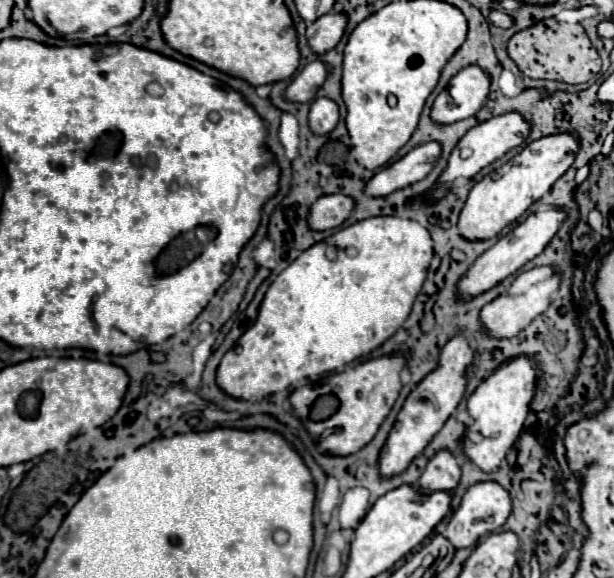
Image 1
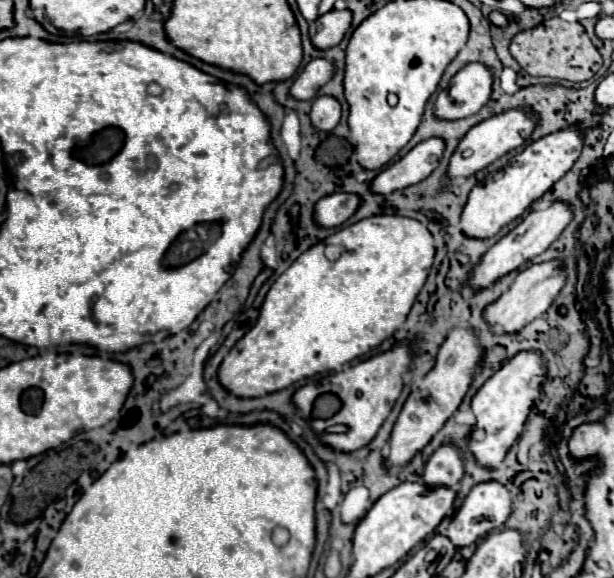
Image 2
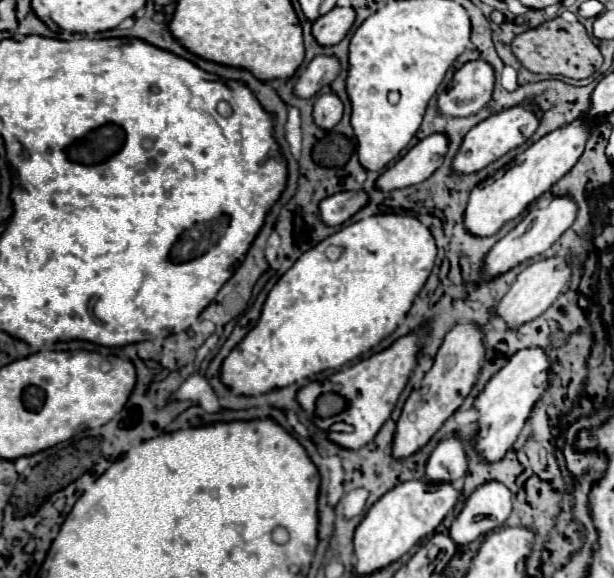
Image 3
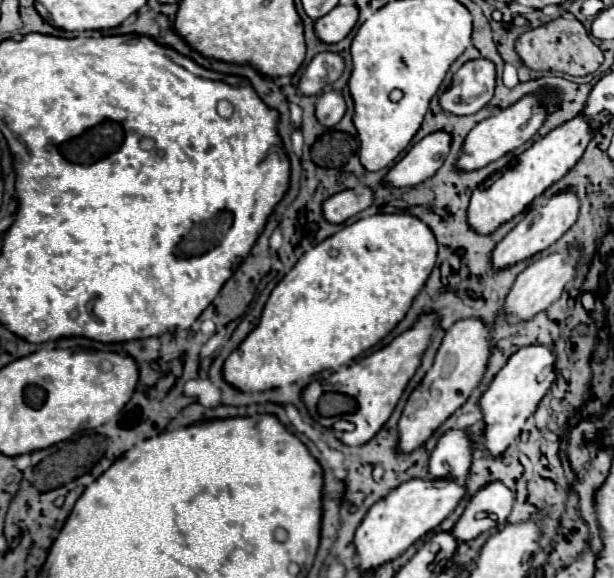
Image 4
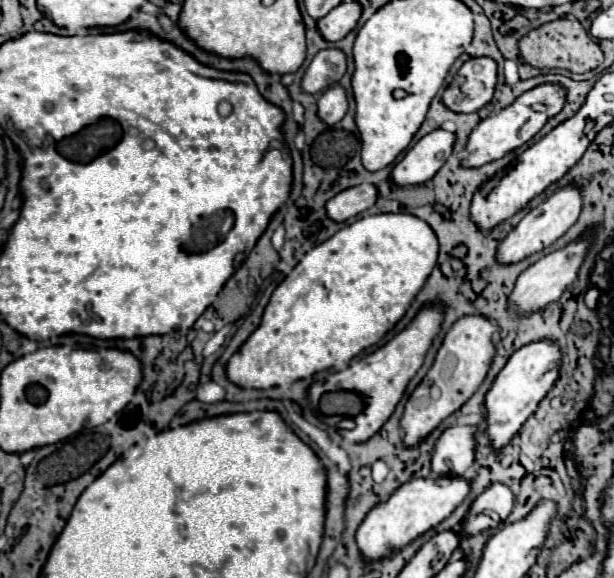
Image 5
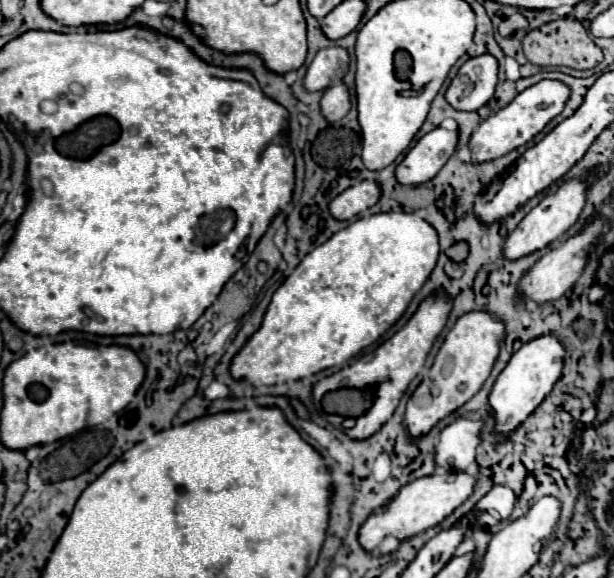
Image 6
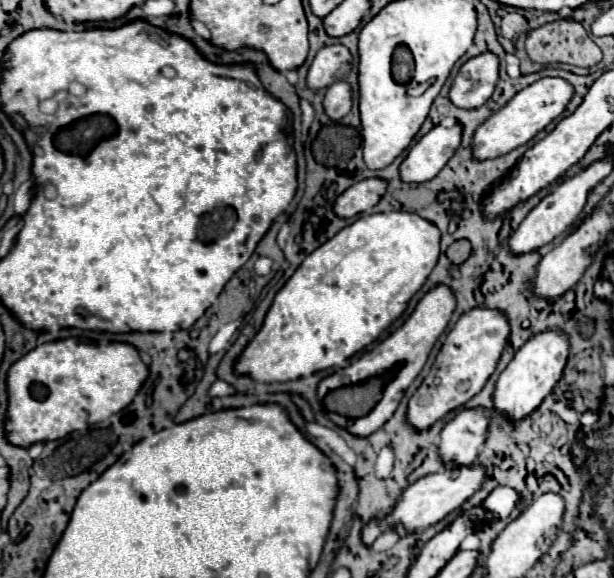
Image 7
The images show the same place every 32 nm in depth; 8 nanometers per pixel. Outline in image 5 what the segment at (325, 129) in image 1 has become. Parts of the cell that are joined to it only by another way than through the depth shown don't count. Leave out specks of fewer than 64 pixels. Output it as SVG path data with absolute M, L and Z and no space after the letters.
M334 84L330 86L322 98L318 100L318 114L320 118L332 126L336 122L340 122L348 112L348 96L346 96L346 90L340 86L340 84Z

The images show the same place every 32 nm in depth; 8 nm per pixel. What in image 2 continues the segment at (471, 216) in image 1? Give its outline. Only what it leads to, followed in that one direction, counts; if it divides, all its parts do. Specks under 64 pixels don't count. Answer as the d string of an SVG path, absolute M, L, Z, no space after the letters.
M564 128L552 132L532 144L528 144L520 154L516 154L498 174L478 182L464 206L462 212L462 230L472 238L490 238L500 232L502 226L522 216L522 212L538 200L544 192L552 188L578 160L584 148L584 132L580 128Z

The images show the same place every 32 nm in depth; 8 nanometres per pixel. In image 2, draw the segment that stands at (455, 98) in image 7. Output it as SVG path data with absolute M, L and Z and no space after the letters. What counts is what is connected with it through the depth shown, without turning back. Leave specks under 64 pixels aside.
M466 64L450 80L448 90L436 98L436 116L458 120L476 114L490 100L492 80L492 70L486 64Z

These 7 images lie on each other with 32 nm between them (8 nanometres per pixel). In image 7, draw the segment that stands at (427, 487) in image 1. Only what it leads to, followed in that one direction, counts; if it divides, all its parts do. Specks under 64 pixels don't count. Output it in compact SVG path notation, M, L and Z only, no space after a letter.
M462 408L444 428L440 440L440 456L444 462L456 460L460 466L476 462L478 448L488 434L490 418L484 408Z

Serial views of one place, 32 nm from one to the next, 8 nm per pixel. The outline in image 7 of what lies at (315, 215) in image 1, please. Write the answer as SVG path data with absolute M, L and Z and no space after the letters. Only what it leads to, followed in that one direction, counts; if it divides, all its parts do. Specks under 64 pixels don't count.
M366 178L350 186L334 204L334 212L340 218L352 218L370 210L386 192L388 182L384 178Z

